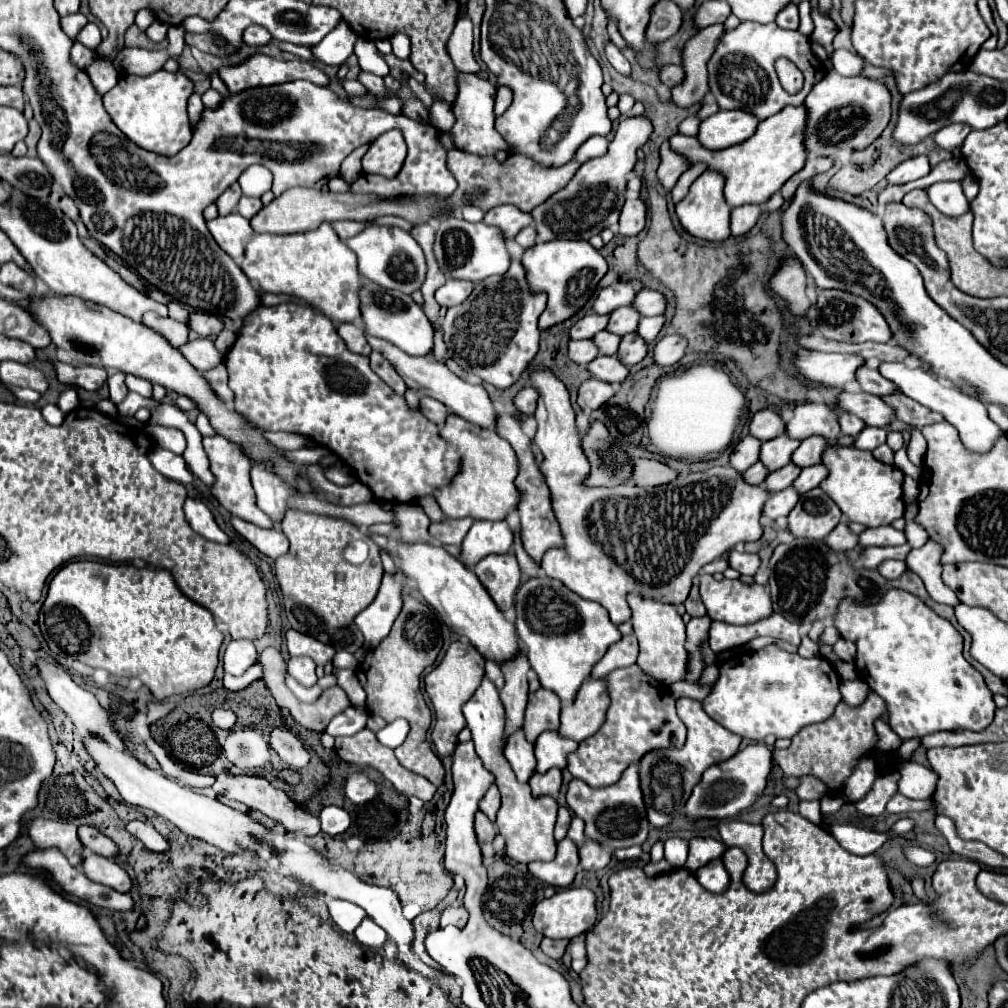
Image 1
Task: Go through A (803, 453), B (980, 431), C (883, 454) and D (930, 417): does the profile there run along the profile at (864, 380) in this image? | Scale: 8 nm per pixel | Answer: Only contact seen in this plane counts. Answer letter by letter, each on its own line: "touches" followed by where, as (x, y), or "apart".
A: apart
B: touches (888, 379)
C: apart
D: touches (888, 393)

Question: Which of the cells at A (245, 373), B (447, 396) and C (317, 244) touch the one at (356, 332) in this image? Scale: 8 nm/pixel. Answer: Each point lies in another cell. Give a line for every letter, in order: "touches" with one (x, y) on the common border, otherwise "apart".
A: touches (346, 345)
B: touches (367, 342)
C: touches (347, 322)

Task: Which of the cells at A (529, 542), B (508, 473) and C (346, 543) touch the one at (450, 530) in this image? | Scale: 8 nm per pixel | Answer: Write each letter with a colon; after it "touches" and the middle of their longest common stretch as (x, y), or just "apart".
A: apart
B: touches (459, 518)
C: apart

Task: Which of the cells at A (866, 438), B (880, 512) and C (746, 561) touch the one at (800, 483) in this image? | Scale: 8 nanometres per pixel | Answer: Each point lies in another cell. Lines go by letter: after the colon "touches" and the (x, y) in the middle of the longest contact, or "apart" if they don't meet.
A: apart
B: touches (826, 475)
C: apart

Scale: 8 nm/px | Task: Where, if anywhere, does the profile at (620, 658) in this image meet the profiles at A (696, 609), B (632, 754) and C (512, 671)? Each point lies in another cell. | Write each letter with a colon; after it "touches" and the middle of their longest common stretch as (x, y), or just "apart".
A: apart
B: touches (619, 667)
C: apart

